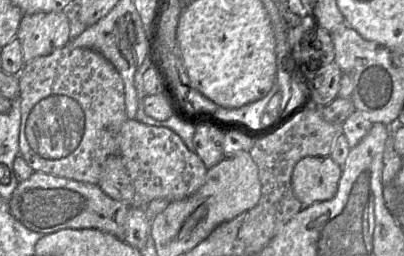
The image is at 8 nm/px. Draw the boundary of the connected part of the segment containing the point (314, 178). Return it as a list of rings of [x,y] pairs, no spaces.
[[[329,156],[301,159],[291,177],[292,190],[303,207],[332,199],[337,190],[342,167]]]

